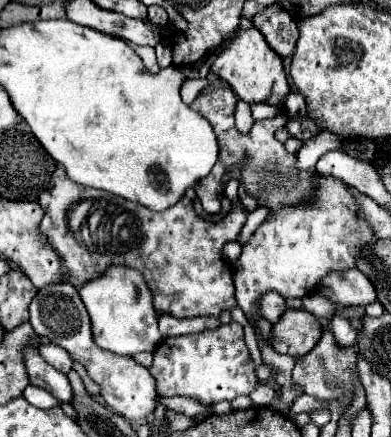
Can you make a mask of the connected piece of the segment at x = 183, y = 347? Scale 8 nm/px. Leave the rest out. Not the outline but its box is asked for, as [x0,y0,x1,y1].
[150,320,276,406]

